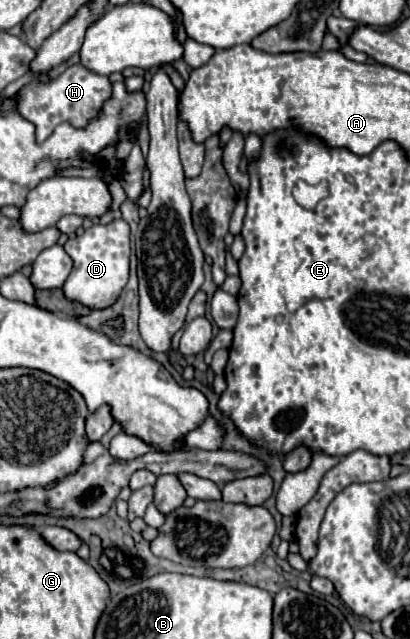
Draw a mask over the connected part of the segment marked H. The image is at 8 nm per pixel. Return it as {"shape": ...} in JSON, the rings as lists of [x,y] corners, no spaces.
{"shape":[[[75,64],[69,66],[59,78],[53,78],[49,84],[41,84],[39,80],[33,80],[31,84],[19,90],[19,96],[21,96],[17,104],[19,114],[35,124],[37,142],[43,142],[45,138],[51,136],[55,126],[59,126],[61,122],[71,122],[77,128],[85,126],[99,112],[101,104],[111,96],[111,82],[107,76],[83,68],[83,64]]]}

